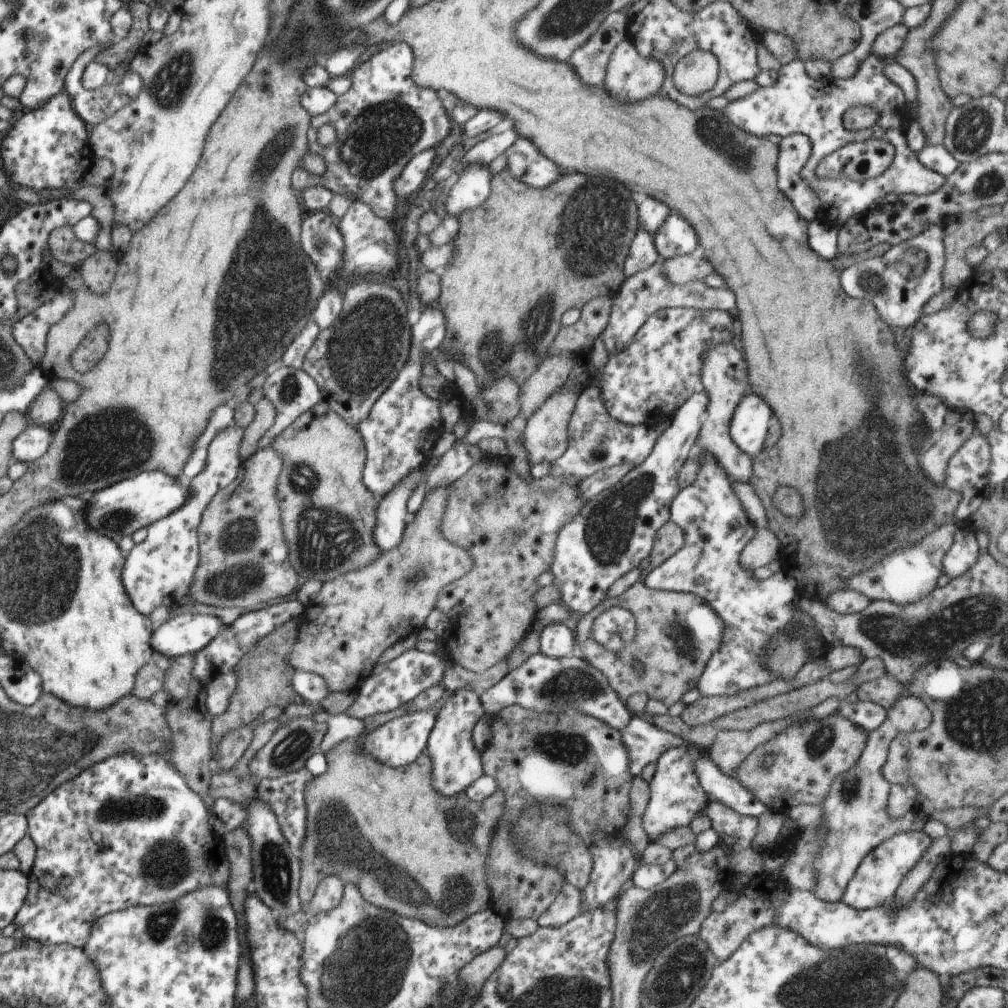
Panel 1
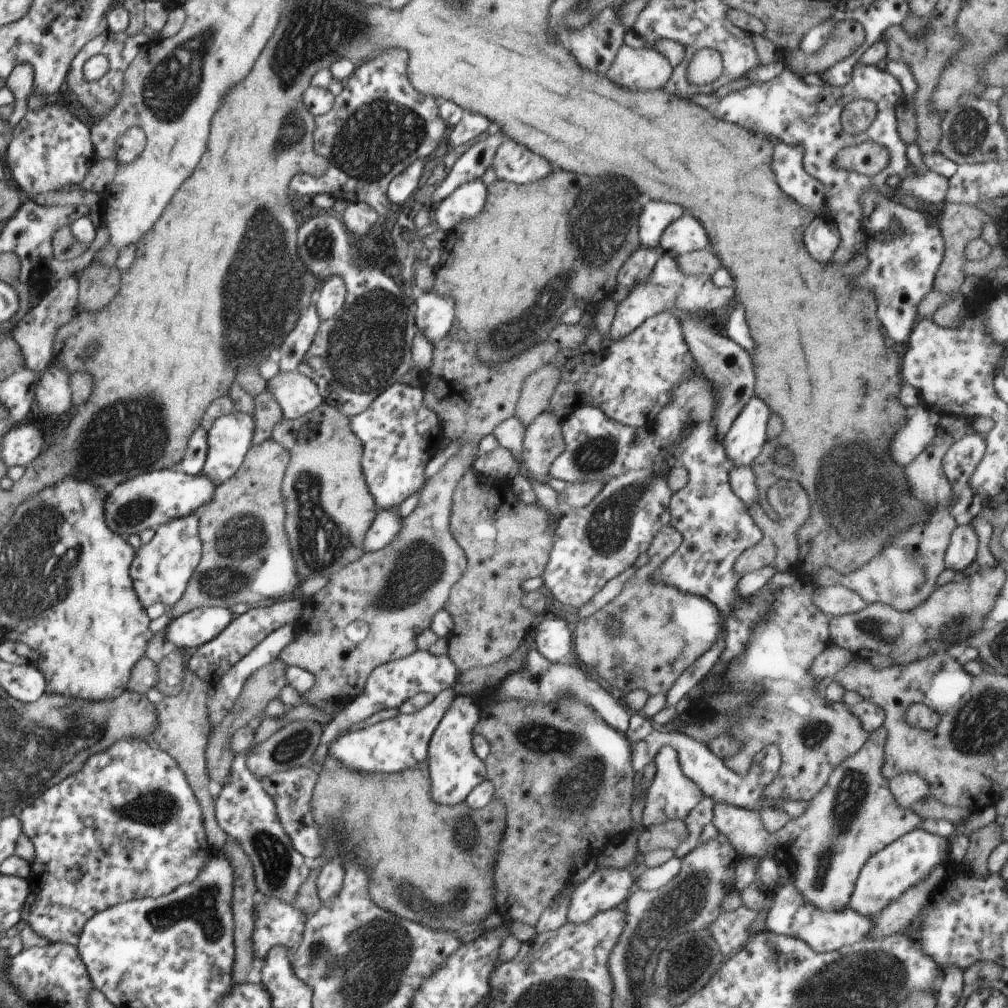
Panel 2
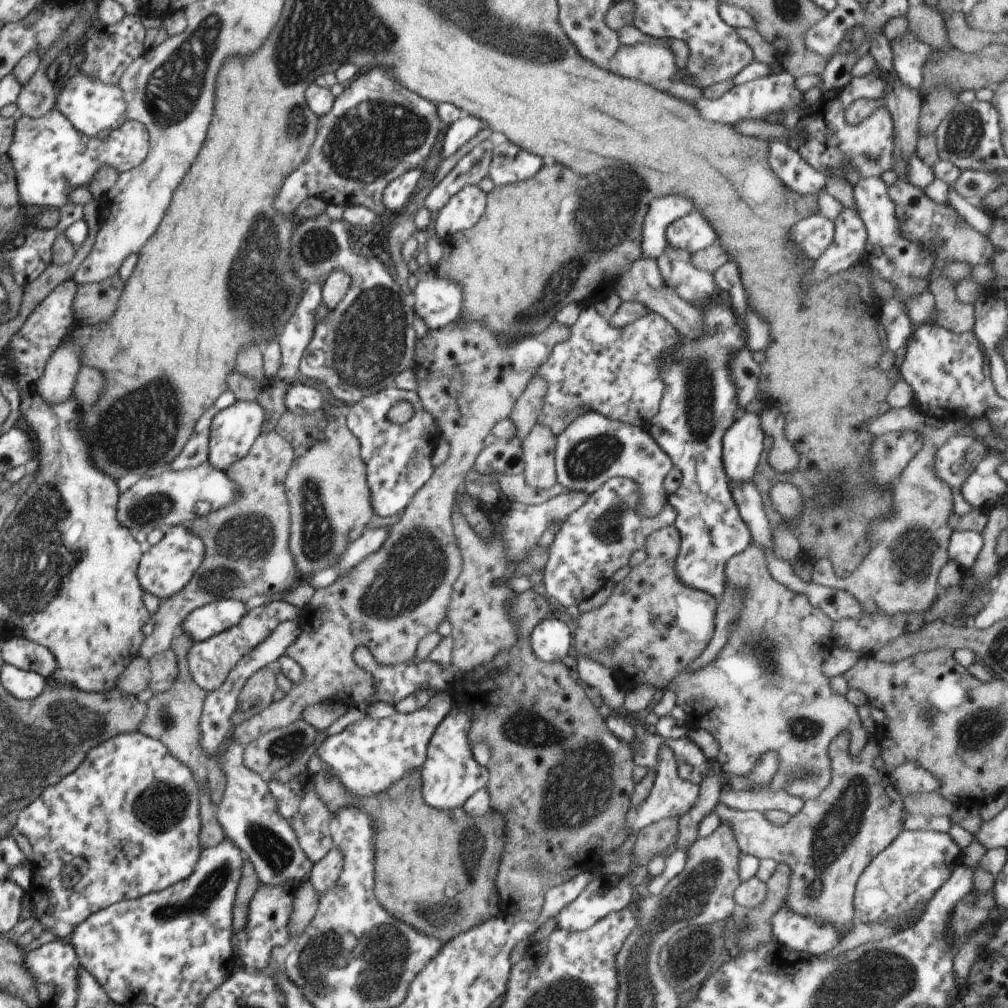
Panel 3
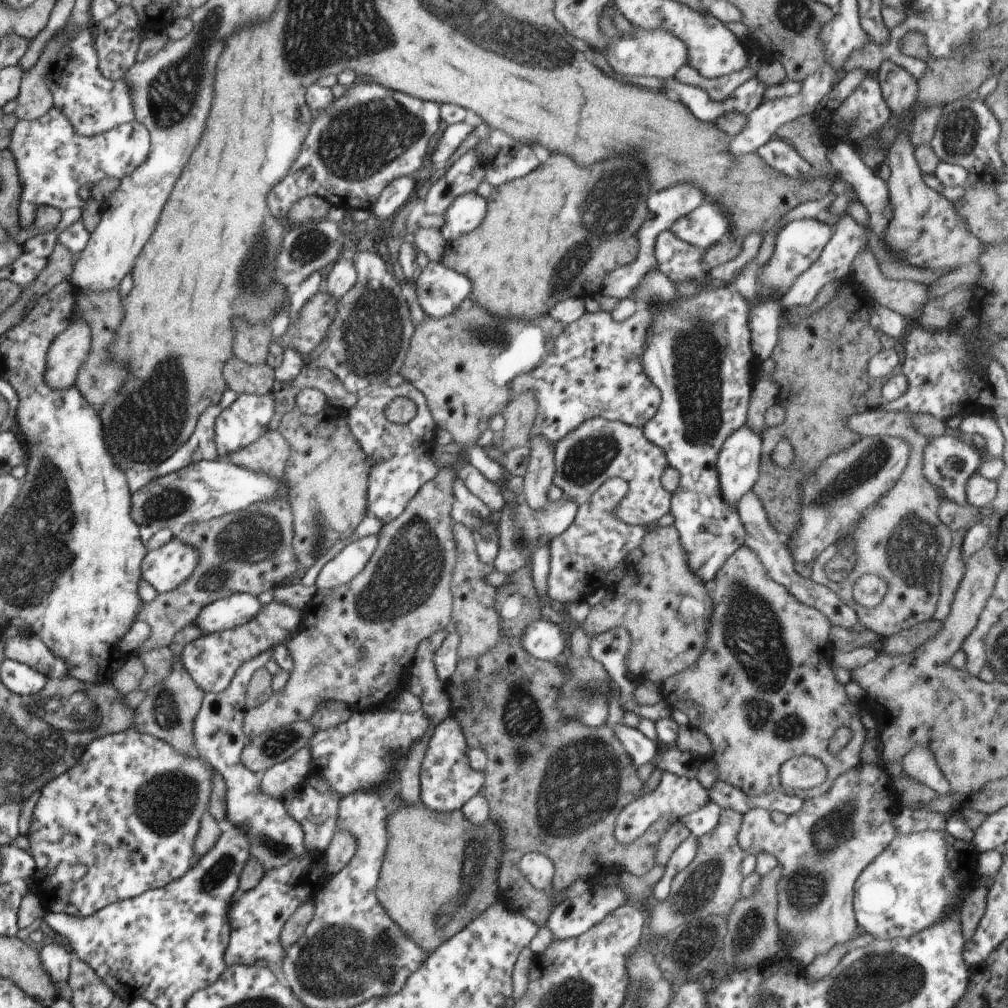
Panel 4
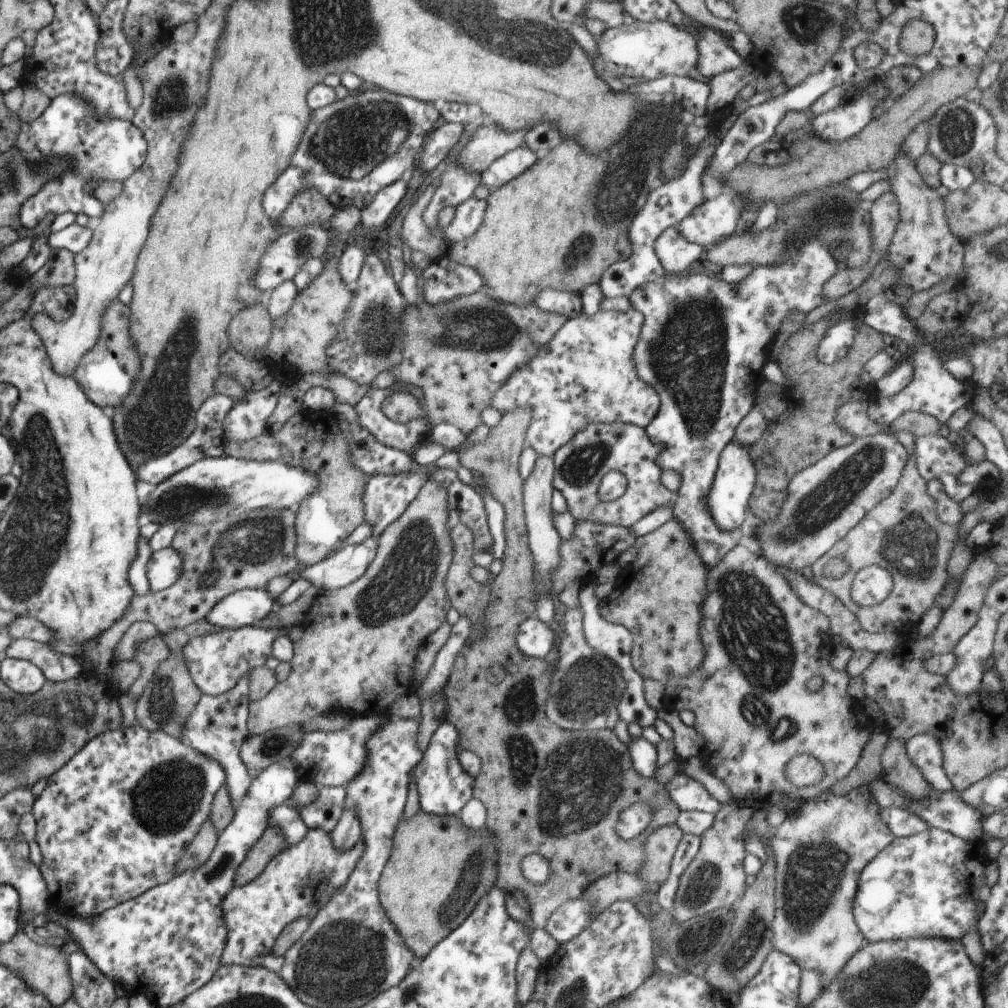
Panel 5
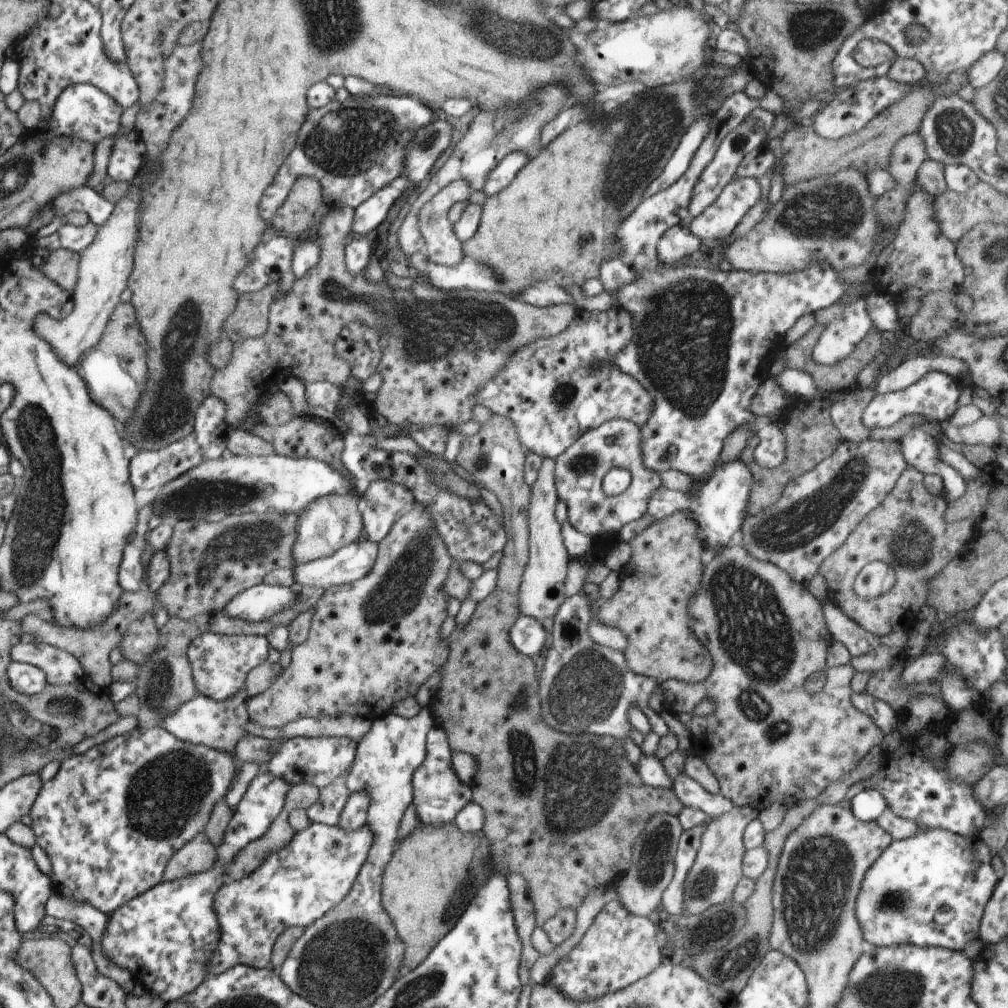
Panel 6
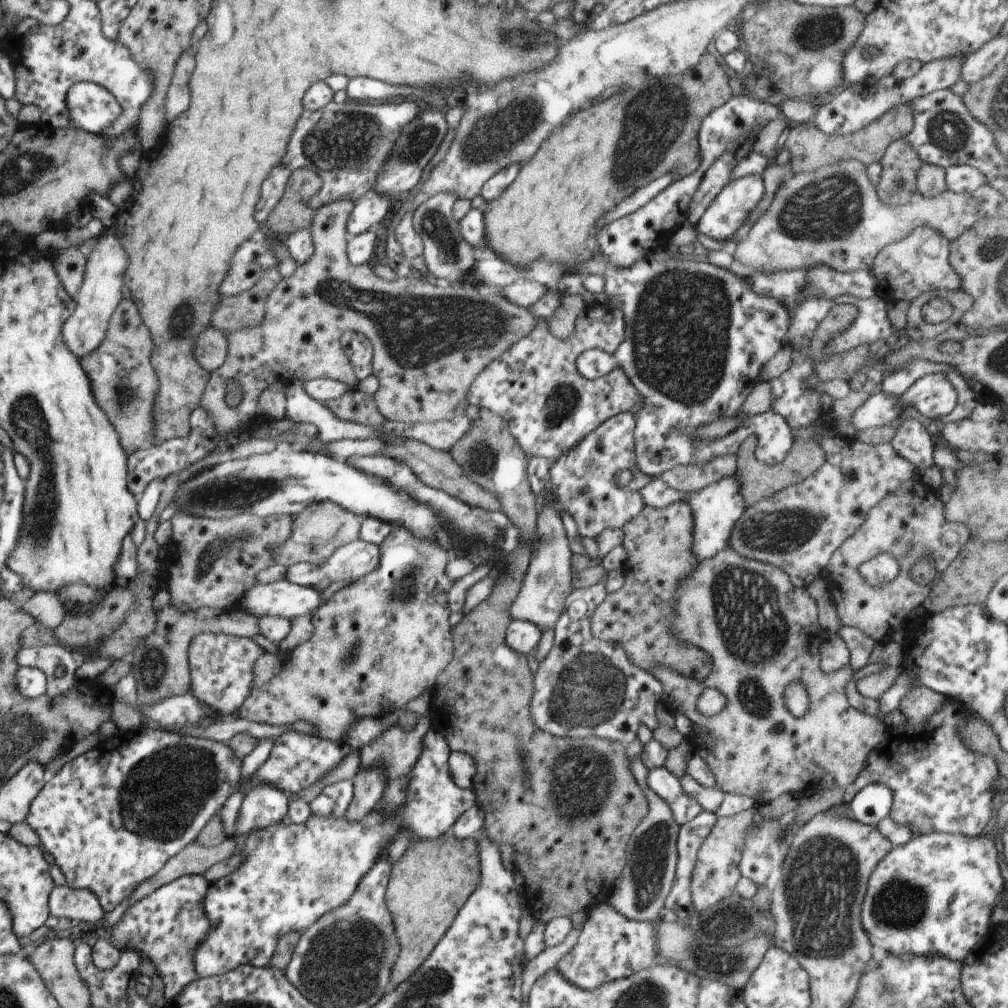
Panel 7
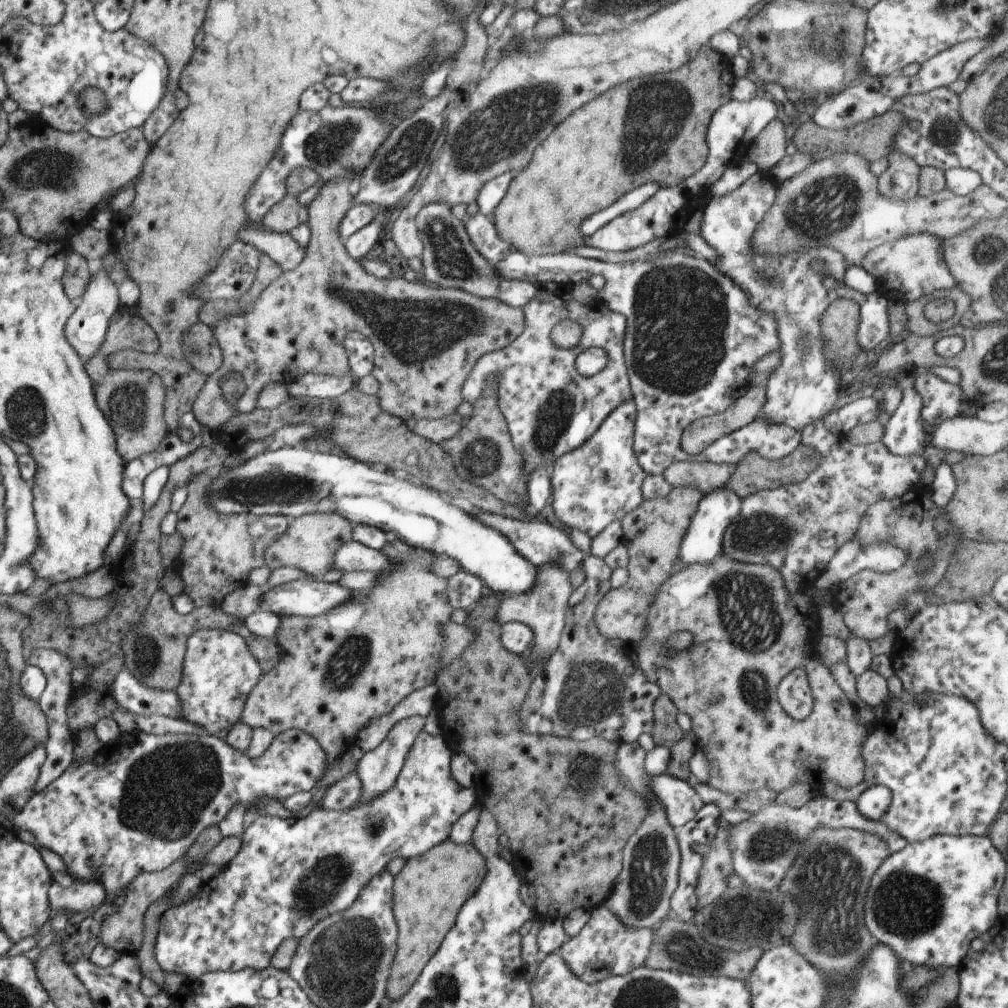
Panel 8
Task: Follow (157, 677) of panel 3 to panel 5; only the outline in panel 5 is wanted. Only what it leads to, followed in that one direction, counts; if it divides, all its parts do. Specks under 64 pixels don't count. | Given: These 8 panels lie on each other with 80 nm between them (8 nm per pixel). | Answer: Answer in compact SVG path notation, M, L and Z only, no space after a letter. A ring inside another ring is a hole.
M155 636L142 642L135 652L133 660L140 666L139 676L129 686L127 692L138 699L144 695L148 680L154 677L158 664L170 656L169 644Z

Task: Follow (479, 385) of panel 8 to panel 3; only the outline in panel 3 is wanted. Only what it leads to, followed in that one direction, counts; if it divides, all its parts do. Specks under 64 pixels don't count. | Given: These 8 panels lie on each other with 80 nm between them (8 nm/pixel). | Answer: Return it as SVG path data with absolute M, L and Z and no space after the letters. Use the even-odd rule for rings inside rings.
M593 302L582 305L578 317L570 326L569 338L553 346L547 360L535 372L535 376L541 376L547 384L545 396L543 396L543 407L536 422L547 426L551 434L557 436L579 414L595 412L604 418L644 428L658 412L658 405L663 395L664 383L661 381L659 368L657 368L659 354L661 350L663 350L663 358L673 354L675 350L673 346L677 346L677 342L679 342L679 335L673 326L651 311L624 326L623 329L614 329L595 311Z

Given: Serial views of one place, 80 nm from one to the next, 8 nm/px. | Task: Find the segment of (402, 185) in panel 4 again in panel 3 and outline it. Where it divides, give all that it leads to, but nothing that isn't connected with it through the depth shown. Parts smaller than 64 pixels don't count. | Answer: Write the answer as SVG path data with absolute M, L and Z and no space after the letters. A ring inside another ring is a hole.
M413 168L388 182L381 194L383 208L392 212L405 209L409 206L410 199L416 194L423 178L421 169Z

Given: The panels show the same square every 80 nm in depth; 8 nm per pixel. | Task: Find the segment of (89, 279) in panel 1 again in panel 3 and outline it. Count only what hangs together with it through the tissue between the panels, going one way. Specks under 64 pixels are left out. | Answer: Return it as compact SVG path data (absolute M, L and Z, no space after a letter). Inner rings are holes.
M117 273L98 283L79 284L72 300L75 322L104 325L115 310L122 285Z

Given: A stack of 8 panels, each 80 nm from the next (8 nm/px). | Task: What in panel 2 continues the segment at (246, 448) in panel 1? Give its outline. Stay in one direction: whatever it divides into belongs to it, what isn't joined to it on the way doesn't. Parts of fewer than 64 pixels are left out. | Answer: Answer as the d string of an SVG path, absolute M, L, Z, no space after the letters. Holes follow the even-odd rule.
M268 390L261 391L252 401L254 409L251 416L254 429L250 448L265 441L265 438L269 439L273 427L282 420L282 412Z

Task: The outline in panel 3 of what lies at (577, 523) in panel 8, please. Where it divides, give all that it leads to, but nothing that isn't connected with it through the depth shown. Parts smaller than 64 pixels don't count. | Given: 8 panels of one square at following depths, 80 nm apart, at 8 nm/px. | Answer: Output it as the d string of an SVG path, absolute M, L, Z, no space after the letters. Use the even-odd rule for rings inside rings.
M587 412L579 414L561 434L556 436L556 446L554 453L554 466L556 482L563 487L563 490L581 490L585 494L591 494L598 490L609 478L621 477L633 480L639 492L637 500L637 514L645 518L653 518L661 512L661 508L668 503L668 493L663 488L663 480L667 472L671 470L671 460L657 446L657 442L647 434L644 428L630 426L609 418L604 418L601 414Z

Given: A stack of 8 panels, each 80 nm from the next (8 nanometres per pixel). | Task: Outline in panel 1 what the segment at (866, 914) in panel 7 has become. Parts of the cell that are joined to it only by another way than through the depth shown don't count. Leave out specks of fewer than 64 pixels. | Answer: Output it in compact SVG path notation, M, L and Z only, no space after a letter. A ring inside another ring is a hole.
M922 830L901 831L886 838L858 862L856 870L845 885L840 901L855 910L865 910L891 899L901 879L930 844L931 839Z

